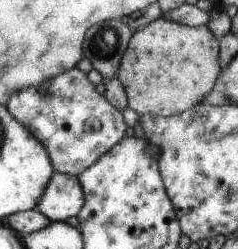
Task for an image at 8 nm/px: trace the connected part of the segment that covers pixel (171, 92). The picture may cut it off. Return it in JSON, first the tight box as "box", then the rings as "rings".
{"box":[117,17,221,118],"rings":[[[160,17],[135,31],[117,75],[124,84],[129,107],[139,115],[166,118],[184,113],[216,89],[221,67],[221,41],[207,26],[185,26]]]}

